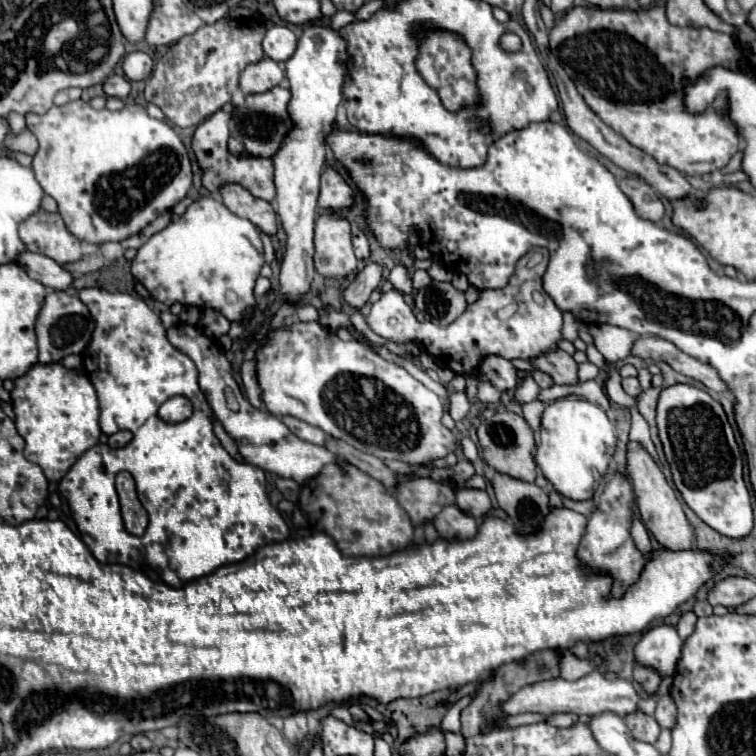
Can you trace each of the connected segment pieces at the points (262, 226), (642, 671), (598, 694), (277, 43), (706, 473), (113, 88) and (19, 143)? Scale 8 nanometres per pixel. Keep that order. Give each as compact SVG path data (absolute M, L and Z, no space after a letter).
M224 185L220 195L232 213L252 221L262 233L268 233L270 237L276 233L276 213L268 201L252 197L250 191L240 185Z
M636 665L634 667L634 679L648 691L648 693L654 693L662 681L662 675L652 669L652 667L644 667L644 665Z
M592 671L590 675L578 679L578 681L564 681L564 679L554 679L554 681L542 681L536 685L522 687L506 705L508 715L518 715L518 713L576 713L576 715L600 715L600 711L616 711L616 715L626 717L632 711L638 711L638 691L634 685L626 679L604 679L602 673Z
M272 25L264 35L262 49L266 57L284 63L296 51L296 35L284 25Z
M672 385L660 393L656 421L674 483L686 505L706 525L720 531L720 535L728 535L730 539L744 539L744 535L750 535L754 513L744 483L742 455L722 405L694 385Z
M110 75L104 83L104 91L110 97L118 97L118 99L126 99L130 93L130 81L126 77L118 77L118 75Z
M24 129L20 133L14 133L14 139L10 141L4 141L4 147L10 149L10 151L20 151L20 153L26 153L26 155L34 155L36 153L36 137Z

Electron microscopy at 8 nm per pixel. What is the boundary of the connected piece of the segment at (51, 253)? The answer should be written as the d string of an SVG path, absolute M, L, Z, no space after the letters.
M38 209L32 217L20 223L20 239L32 253L42 253L60 265L78 261L80 241L68 233L58 213L46 213Z

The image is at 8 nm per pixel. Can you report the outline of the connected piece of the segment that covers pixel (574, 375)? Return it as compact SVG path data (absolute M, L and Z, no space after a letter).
M556 349L542 353L538 359L532 361L532 365L544 373L548 373L556 385L578 385L578 363L572 355Z

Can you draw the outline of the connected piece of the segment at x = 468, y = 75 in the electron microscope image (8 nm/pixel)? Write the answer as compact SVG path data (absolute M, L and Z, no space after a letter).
M426 31L420 35L420 55L416 59L416 67L426 83L438 91L444 107L448 107L450 111L458 111L464 105L478 103L476 73L472 69L470 55L470 47L458 35L446 31Z

